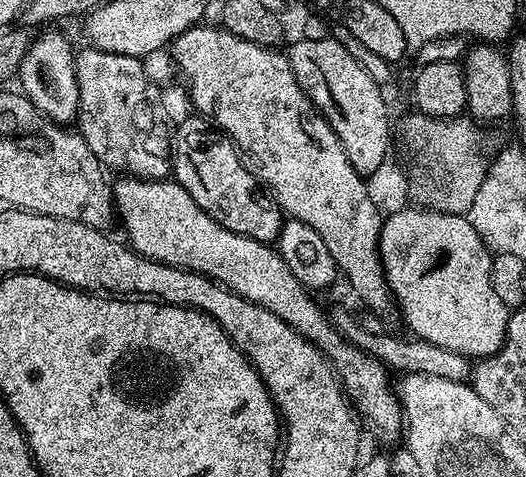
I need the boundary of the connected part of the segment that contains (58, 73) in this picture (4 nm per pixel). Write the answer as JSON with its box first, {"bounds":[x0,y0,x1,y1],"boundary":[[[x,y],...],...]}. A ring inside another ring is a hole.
{"bounds":[19,32,79,126],"boundary":[[[45,32],[34,39],[19,69],[20,91],[54,124],[69,126],[76,121],[79,106],[79,82],[75,63],[75,48],[61,32]]]}

